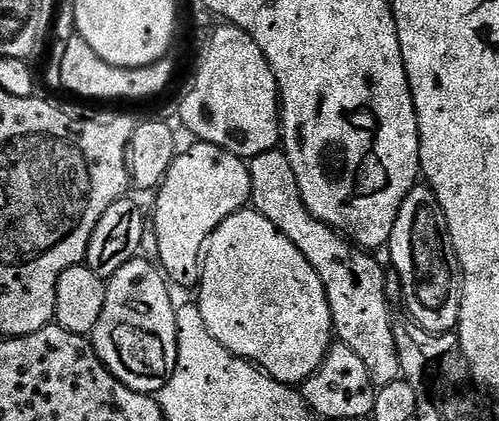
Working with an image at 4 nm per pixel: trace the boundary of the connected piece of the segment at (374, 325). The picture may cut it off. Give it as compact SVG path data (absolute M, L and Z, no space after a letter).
M275 149L268 153L260 153L255 159L249 160L248 166L252 181L250 203L253 210L268 217L268 221L272 221L272 225L276 225L276 229L280 229L280 233L284 233L284 237L288 237L288 241L292 241L292 245L296 245L296 249L304 253L312 269L316 269L330 302L335 336L352 348L361 359L365 359L367 367L371 369L377 369L382 359L397 360L396 341L392 337L392 312L390 302L386 299L387 268L378 264L369 250L355 245L347 236L312 217L312 213L304 205L300 185L296 185L296 173L292 173L292 161L288 161L285 150Z

